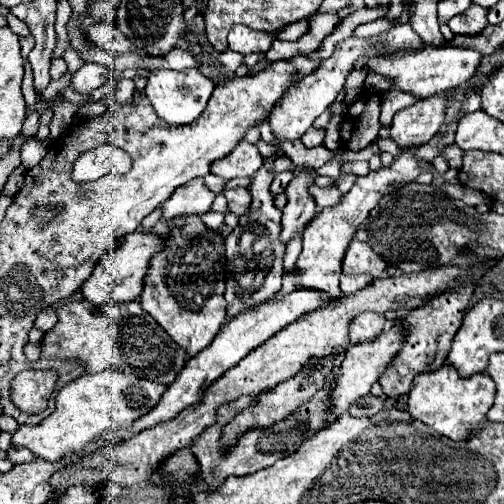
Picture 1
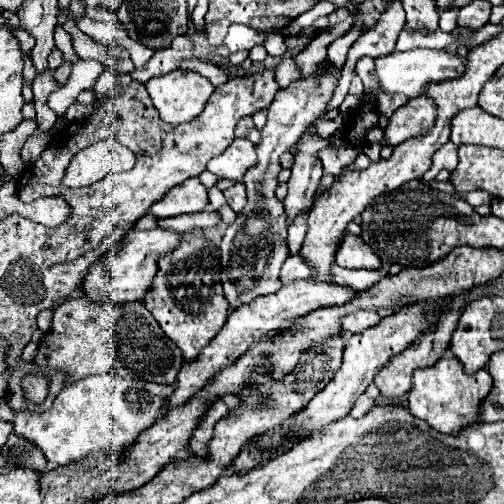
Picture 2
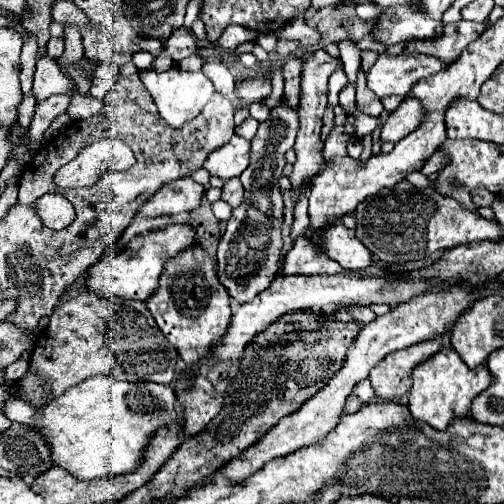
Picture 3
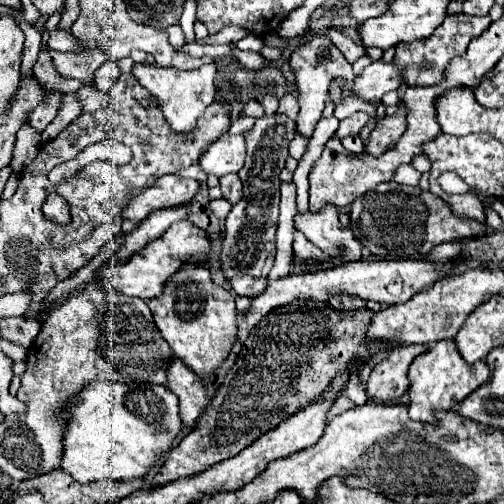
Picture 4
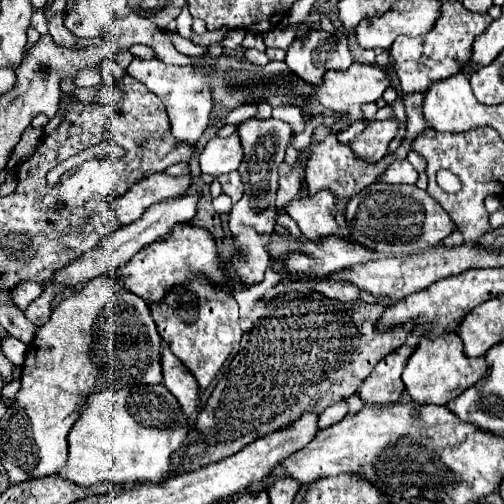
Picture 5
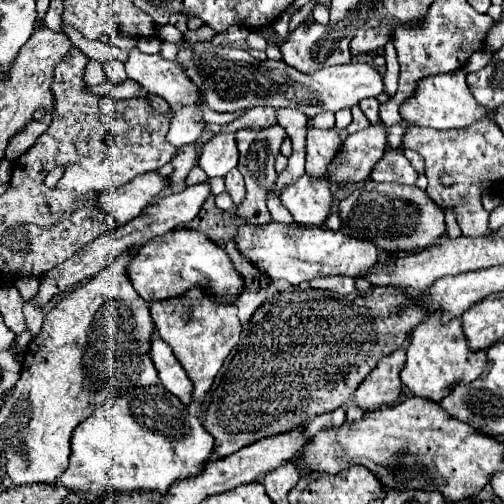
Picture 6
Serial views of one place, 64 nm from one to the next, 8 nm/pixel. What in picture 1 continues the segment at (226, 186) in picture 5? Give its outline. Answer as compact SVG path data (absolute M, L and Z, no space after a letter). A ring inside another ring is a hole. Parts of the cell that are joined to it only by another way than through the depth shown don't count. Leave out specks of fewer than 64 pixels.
M232 188L224 192L226 200L228 200L228 210L234 212L236 216L244 216L244 212L248 212L252 196L246 188Z

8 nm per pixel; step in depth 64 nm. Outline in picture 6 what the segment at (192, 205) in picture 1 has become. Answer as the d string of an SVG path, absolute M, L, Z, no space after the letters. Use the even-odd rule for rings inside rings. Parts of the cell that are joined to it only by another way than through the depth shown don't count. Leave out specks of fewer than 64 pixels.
M148 172L134 178L130 184L100 196L98 206L110 212L118 224L126 224L128 220L140 216L150 200L154 200L164 188L168 188L168 178L158 172Z

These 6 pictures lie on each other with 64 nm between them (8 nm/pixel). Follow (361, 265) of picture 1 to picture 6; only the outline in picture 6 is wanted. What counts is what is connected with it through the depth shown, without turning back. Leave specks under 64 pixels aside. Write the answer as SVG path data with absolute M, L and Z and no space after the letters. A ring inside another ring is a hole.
M304 174L296 184L284 188L280 200L298 226L322 228L330 216L332 192L328 182L314 182Z

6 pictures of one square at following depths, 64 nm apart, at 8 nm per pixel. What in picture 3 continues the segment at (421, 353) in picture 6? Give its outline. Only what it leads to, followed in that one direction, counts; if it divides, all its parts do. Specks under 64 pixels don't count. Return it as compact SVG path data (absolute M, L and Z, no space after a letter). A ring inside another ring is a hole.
M440 350L430 360L426 360L424 364L414 368L412 380L414 380L414 384L412 384L412 390L408 396L410 414L416 420L428 422L436 430L444 430L450 426L452 418L470 416L472 400L480 392L484 392L484 388L488 388L488 384L492 382L492 376L486 366L478 366L478 368L470 370L454 350Z

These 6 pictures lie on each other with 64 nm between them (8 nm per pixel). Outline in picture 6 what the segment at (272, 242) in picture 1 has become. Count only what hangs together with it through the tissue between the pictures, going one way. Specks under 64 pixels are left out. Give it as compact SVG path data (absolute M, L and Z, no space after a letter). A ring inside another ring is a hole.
M270 124L268 128L244 128L236 132L236 142L238 142L238 150L240 150L240 162L238 162L238 170L244 176L246 182L246 198L244 202L236 208L236 216L242 218L246 224L252 226L262 226L272 222L270 212L266 208L266 196L272 190L274 182L276 182L276 170L274 170L274 160L280 154L280 146L286 138L286 130L280 124Z

